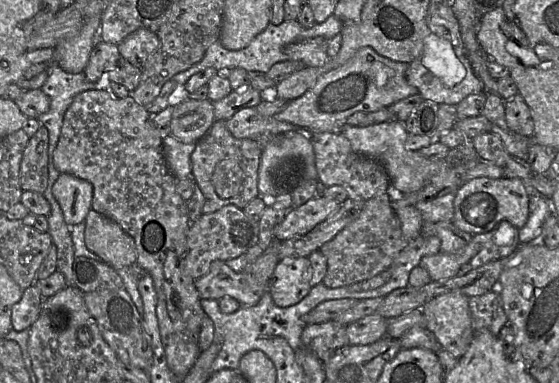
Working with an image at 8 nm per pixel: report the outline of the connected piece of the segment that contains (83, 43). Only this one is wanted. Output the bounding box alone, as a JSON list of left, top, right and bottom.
[55,17,101,74]

